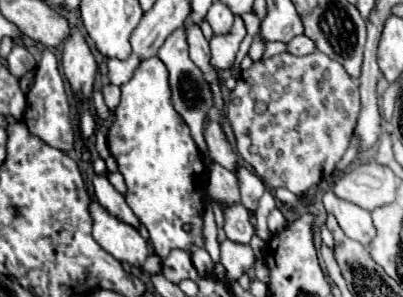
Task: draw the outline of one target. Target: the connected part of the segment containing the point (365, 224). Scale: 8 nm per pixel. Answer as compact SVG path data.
M332 190L324 192L322 202L324 202L326 212L336 216L340 228L344 230L344 234L348 238L358 240L364 246L368 246L372 242L376 230L374 230L374 224L372 224L372 218L370 218L368 210L364 210L364 208L352 204L352 202L340 200L338 196L334 196Z

